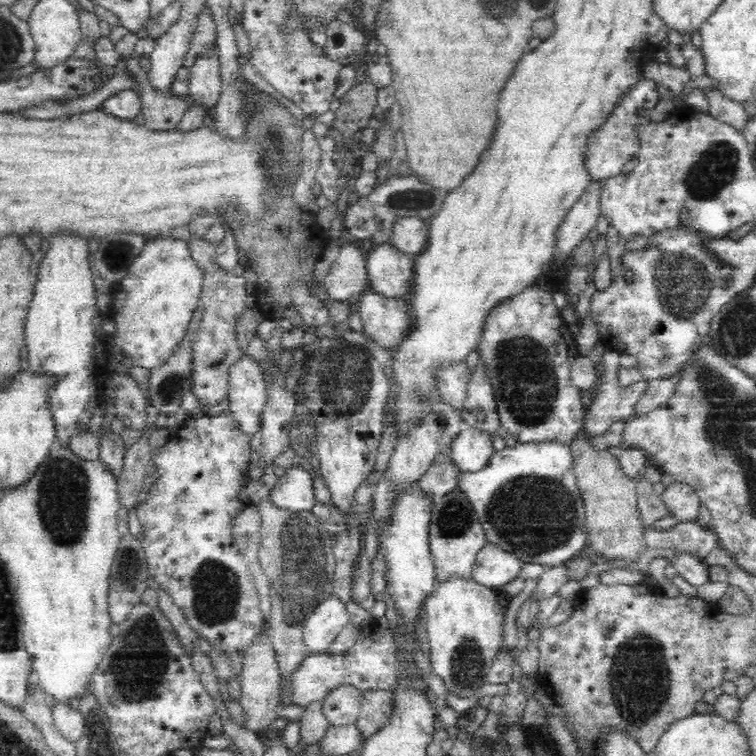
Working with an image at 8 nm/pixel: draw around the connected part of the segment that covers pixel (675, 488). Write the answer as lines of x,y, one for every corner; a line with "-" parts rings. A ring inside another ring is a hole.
672,484
660,496
676,522
695,521
700,502
695,492
683,484

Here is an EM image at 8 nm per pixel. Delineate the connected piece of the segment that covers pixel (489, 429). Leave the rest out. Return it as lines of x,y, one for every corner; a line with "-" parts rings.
479,364
470,376
463,419
465,426
479,430
492,442
496,441
496,430
501,426
499,414
497,413
490,383
481,373

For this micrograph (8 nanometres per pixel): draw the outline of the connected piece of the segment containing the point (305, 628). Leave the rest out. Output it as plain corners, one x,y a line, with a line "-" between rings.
330,595
307,617
301,629
307,656
331,655
331,647
349,622
345,602

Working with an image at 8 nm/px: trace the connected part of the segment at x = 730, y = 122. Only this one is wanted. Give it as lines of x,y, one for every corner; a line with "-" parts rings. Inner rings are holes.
710,92
707,95
710,103
708,115
713,120
718,120
728,126
734,133
744,136
751,119
746,110
739,107
738,104
724,100
721,96
710,95

